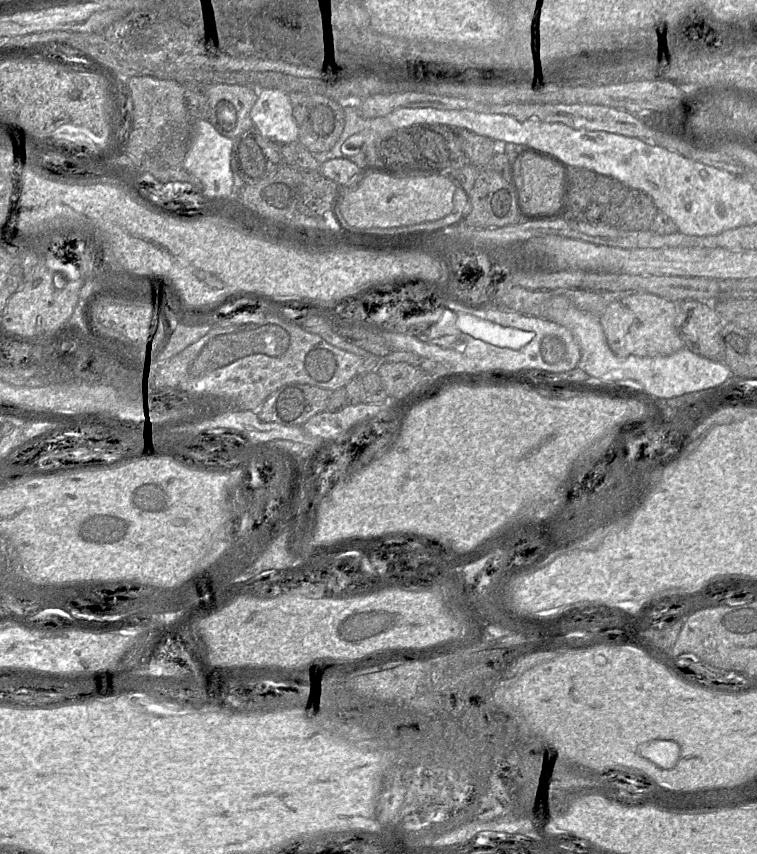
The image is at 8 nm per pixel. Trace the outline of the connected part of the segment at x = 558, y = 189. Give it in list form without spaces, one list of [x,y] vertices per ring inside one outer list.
[[[527,149],[519,160],[520,202],[524,211],[555,211],[561,201],[564,172],[559,159]]]

